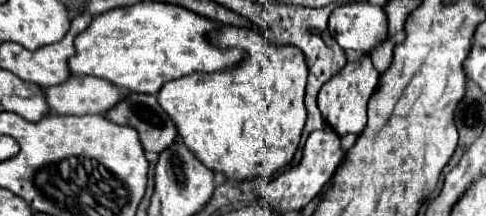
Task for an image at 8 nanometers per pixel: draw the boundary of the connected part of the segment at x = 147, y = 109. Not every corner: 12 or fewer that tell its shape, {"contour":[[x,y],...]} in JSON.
{"contour":[[126,93],[104,113],[134,127],[144,151],[164,151],[178,135],[156,95]]}

